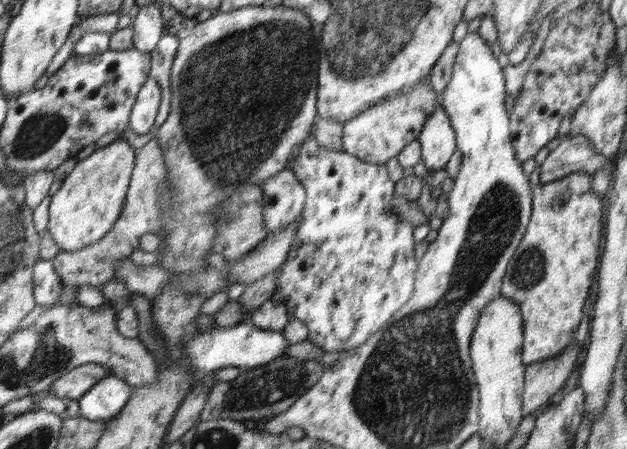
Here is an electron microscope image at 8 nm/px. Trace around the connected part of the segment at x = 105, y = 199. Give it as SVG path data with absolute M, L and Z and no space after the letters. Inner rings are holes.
M117 139L103 148L97 148L90 156L79 160L63 179L60 189L51 196L48 231L61 251L81 250L99 242L119 218L135 164L135 150L125 139Z

